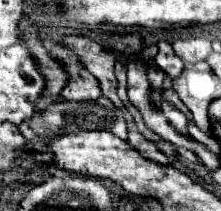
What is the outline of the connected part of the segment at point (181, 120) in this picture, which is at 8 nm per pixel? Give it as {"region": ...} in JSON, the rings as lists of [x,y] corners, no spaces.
{"region":[[[161,96],[161,109],[168,121],[183,134],[189,134],[187,130],[187,118],[179,110],[171,106],[163,96]]]}

